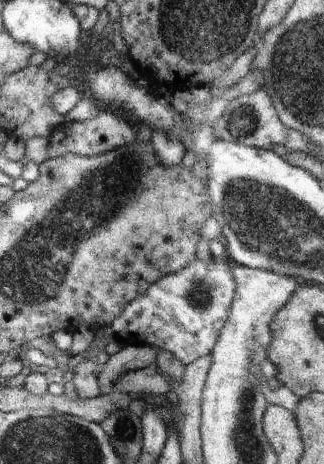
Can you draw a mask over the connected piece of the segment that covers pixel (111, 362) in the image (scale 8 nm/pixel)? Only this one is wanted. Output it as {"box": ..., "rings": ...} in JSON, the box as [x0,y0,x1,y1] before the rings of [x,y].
{"box":[98,344,159,393],"rings":[[[130,344],[110,356],[105,368],[98,373],[98,385],[102,393],[109,392],[114,382],[127,371],[144,369],[156,363],[159,349],[156,346],[145,344]]]}

